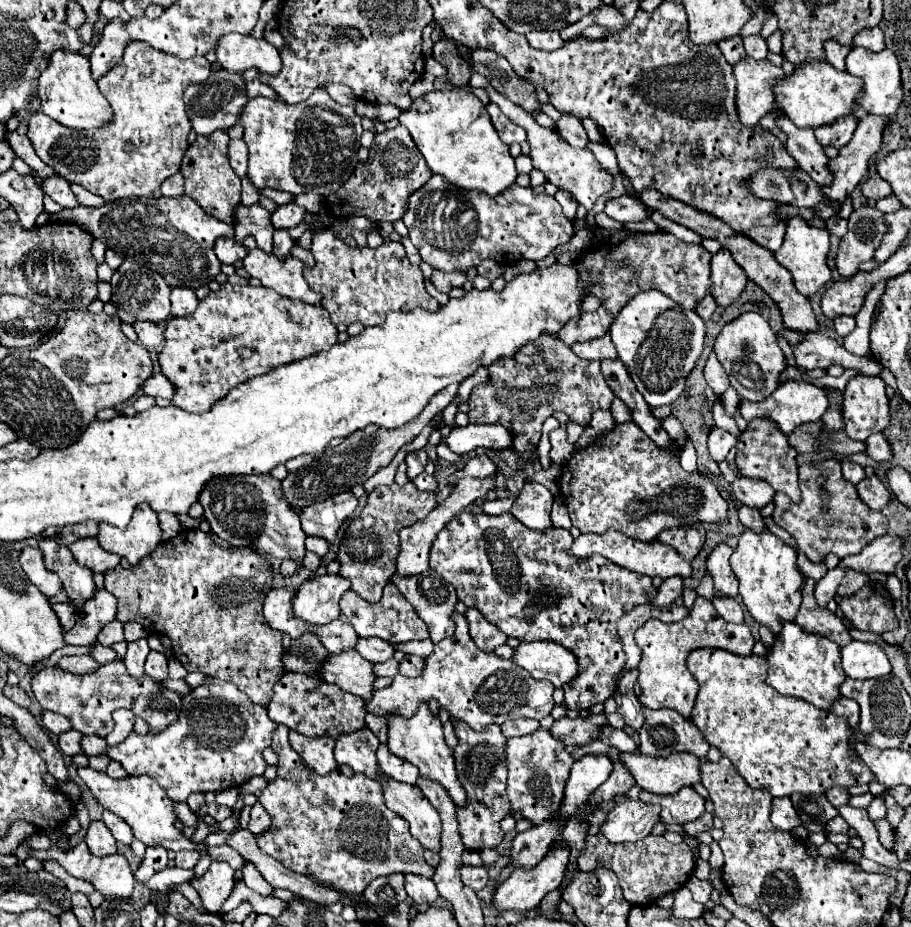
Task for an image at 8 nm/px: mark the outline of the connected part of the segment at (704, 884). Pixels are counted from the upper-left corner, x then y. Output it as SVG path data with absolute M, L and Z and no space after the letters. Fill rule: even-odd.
M690 876L690 880L686 882L688 890L692 892L694 900L700 902L700 904L706 904L710 900L710 894L712 894L712 884L708 880L698 880L696 876Z

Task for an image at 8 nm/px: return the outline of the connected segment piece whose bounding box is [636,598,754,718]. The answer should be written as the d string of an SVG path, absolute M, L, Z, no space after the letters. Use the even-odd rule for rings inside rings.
M696 598L694 606L690 608L690 614L682 618L680 622L660 622L656 618L650 618L642 628L636 630L636 644L642 650L642 660L638 664L640 676L640 702L646 708L658 710L658 708L672 708L680 712L684 718L690 718L690 712L694 708L694 698L698 692L698 682L686 668L686 658L696 648L724 648L738 656L752 654L754 638L750 634L750 628L746 624L730 624L726 620L720 620L718 612L714 610L712 602L706 598Z

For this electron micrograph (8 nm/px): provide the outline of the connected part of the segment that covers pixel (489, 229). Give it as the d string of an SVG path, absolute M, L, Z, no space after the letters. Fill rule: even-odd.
M432 176L420 190L408 198L408 208L402 216L408 238L418 248L424 262L434 270L466 272L490 258L502 266L514 260L542 260L556 246L570 242L574 224L562 212L554 196L534 194L532 188L512 184L498 196L488 196L474 190L456 188L444 176Z

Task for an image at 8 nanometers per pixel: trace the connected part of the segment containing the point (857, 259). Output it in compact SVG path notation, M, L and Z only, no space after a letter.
M860 206L850 214L848 224L848 234L840 240L840 252L836 258L836 270L842 278L854 276L860 262L872 260L882 236L888 232L884 212L876 206Z

